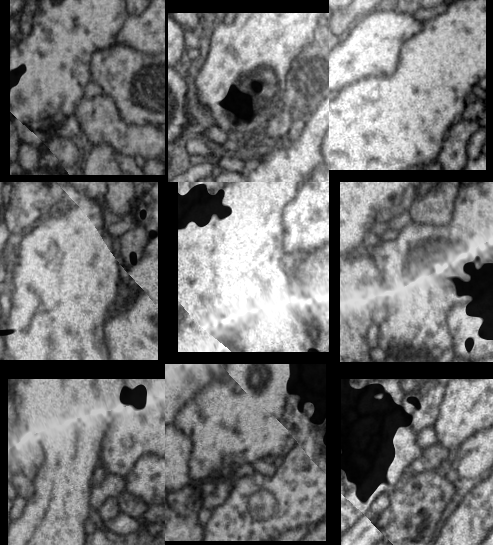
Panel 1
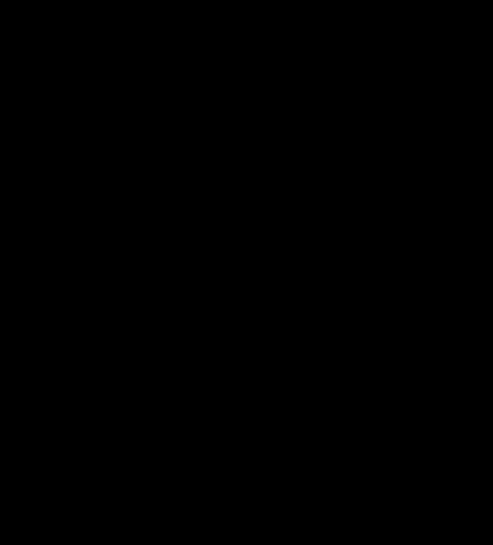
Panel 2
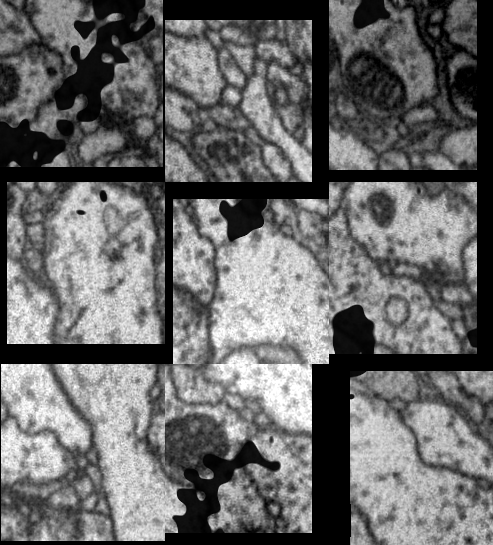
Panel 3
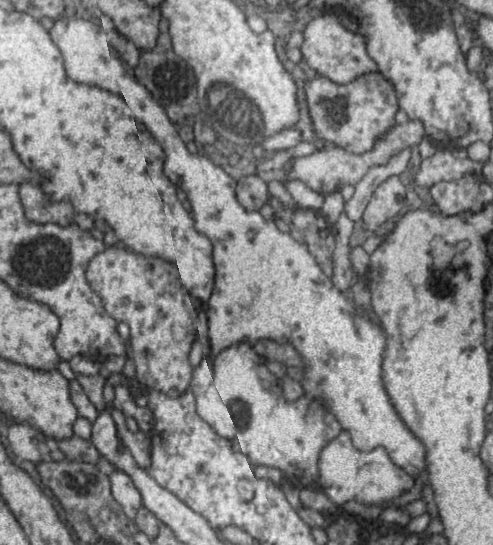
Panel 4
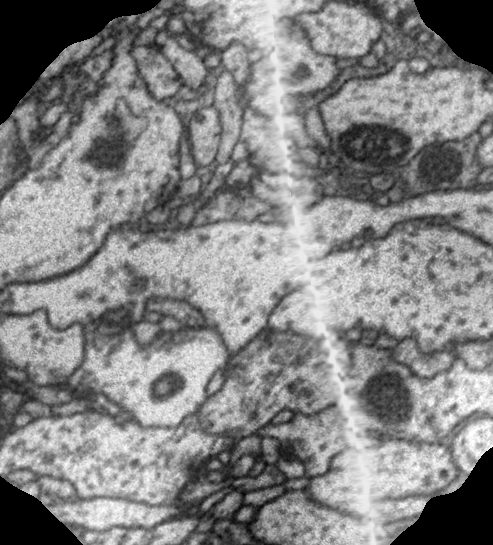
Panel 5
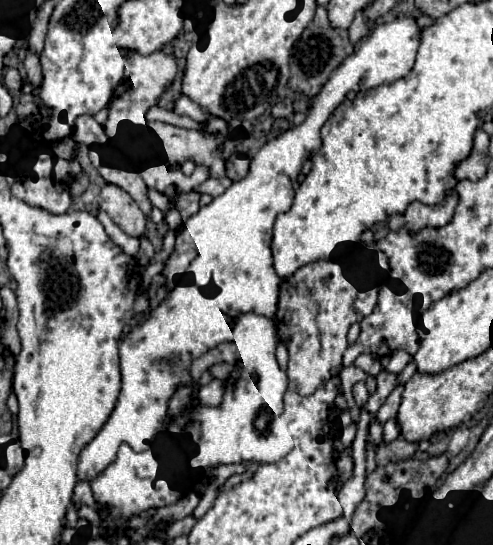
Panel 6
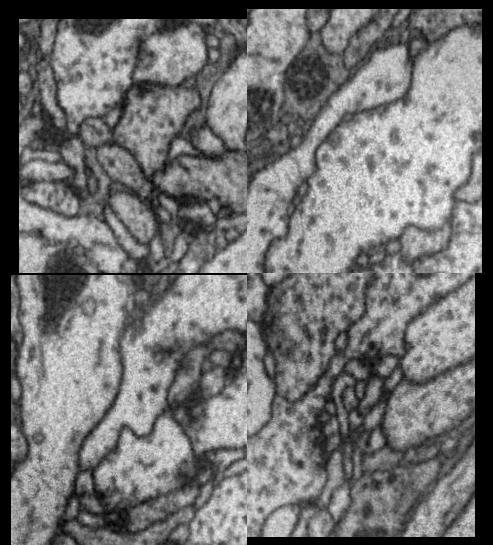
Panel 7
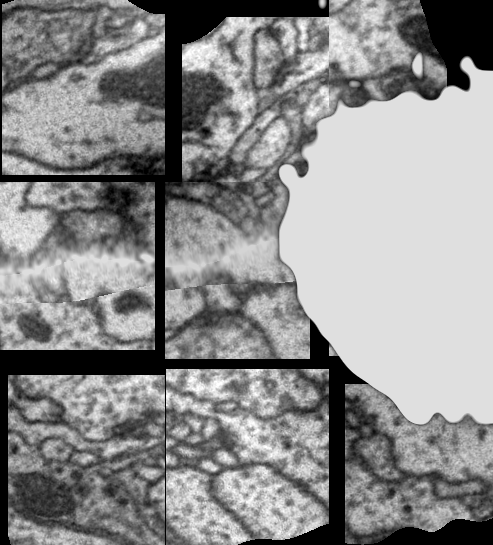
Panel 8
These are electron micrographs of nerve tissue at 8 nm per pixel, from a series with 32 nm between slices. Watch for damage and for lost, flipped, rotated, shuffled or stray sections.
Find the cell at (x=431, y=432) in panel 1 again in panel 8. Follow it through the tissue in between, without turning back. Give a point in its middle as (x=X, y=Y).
(x=150, y=473)

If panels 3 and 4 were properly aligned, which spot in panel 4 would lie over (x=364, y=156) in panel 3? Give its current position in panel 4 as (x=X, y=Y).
(x=220, y=181)

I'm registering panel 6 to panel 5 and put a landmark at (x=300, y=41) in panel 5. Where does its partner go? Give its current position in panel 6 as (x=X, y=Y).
(x=129, y=58)

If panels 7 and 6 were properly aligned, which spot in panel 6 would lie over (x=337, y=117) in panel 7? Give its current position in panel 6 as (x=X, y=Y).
(x=341, y=94)

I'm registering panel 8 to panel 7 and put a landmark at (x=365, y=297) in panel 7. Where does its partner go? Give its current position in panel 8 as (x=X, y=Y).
(x=281, y=417)

